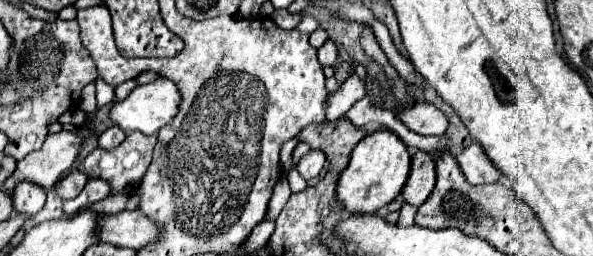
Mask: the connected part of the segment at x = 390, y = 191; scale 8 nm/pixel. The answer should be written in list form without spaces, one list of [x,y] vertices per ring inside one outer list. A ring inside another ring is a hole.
[[[379,128],[373,134],[365,136],[357,144],[357,148],[353,148],[349,166],[343,170],[337,184],[337,200],[343,202],[343,206],[349,212],[355,212],[355,214],[377,212],[403,190],[409,170],[411,170],[411,154],[405,142],[391,130]]]

